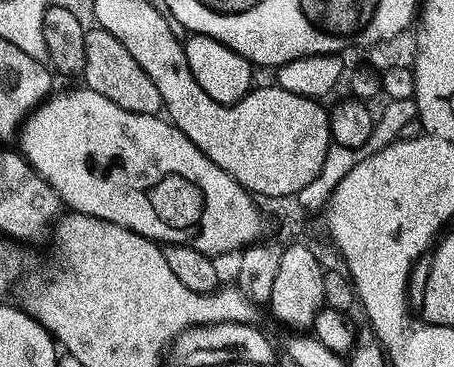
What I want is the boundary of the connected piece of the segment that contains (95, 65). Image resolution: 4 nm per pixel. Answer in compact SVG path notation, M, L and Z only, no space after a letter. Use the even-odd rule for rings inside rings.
M97 27L87 28L84 35L84 71L80 74L85 88L96 91L99 95L112 100L119 107L124 107L125 111L136 112L137 115L161 114L164 106L160 99L160 90L152 79L148 79L144 67L128 55L128 47L116 39L106 29Z

